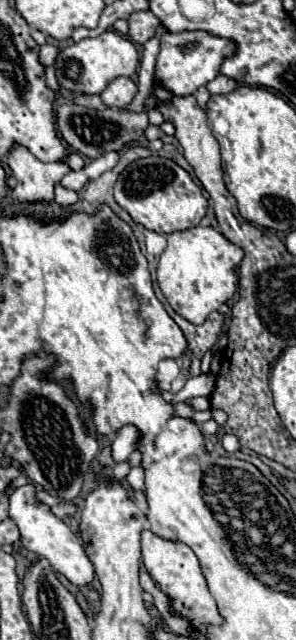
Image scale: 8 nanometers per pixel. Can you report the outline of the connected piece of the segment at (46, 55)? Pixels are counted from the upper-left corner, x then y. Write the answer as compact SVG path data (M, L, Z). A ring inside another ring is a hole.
M43 45L41 47L41 51L39 51L39 63L43 65L43 67L51 67L53 65L53 61L55 61L55 55L57 55L57 49L53 47L53 45Z

